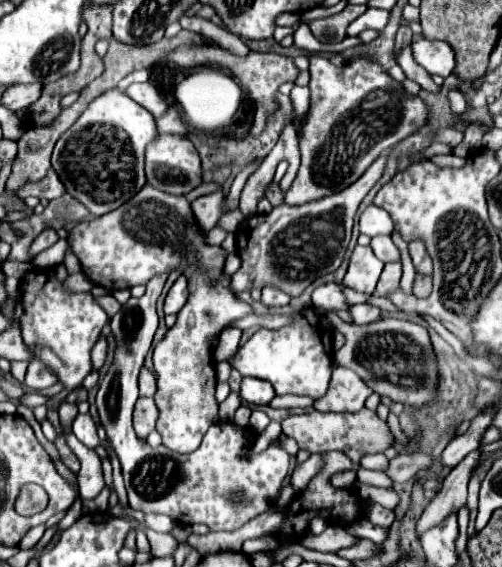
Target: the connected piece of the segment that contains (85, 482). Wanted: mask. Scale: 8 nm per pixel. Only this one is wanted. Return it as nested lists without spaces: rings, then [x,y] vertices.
[[[65,429],[66,441],[70,443],[70,449],[78,455],[82,469],[78,471],[78,483],[80,483],[80,497],[82,499],[94,499],[102,487],[104,487],[104,477],[102,477],[102,463],[96,451],[90,451],[84,447],[71,429]]]

